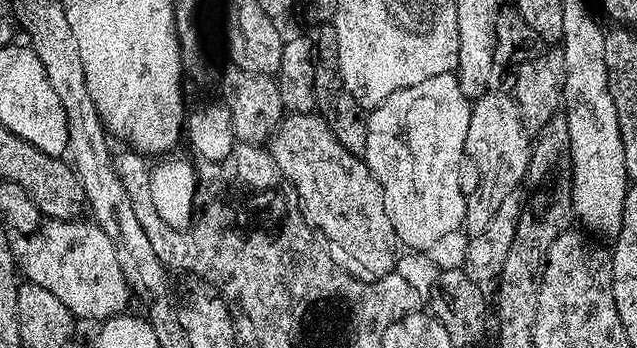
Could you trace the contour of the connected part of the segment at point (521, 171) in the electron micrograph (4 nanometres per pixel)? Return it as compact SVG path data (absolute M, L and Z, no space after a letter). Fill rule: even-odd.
M487 93L471 106L465 158L469 162L471 159L478 170L478 191L471 190L466 196L464 231L467 231L467 236L475 237L484 233L484 229L496 217L504 197L523 186L532 158L532 139L526 134L528 128L513 94Z

